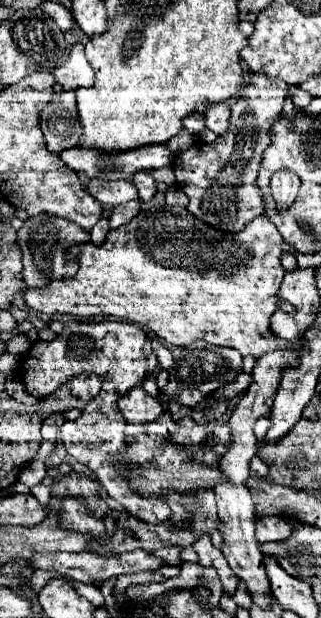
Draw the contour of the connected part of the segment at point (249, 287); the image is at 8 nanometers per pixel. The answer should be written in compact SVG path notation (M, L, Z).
M165 205L141 211L137 219L133 219L133 223L111 229L101 247L95 247L93 243L77 247L73 251L73 257L79 259L79 271L75 277L53 281L45 289L27 289L23 293L23 299L33 311L45 315L67 313L85 318L93 315L113 315L129 323L149 327L169 345L185 347L191 345L195 339L205 339L211 345L233 347L241 355L261 357L277 347L293 349L291 341L279 339L269 327L271 315L277 309L285 311L287 315L295 313L295 307L277 295L283 279L281 251L277 253L277 245L281 243L283 239L267 215L259 215L239 233L227 233L189 215L185 207Z

